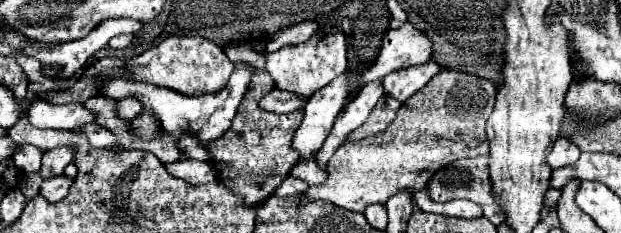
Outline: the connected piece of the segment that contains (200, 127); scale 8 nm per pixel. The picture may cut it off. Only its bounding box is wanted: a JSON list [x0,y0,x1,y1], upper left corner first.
[102,63,250,143]

